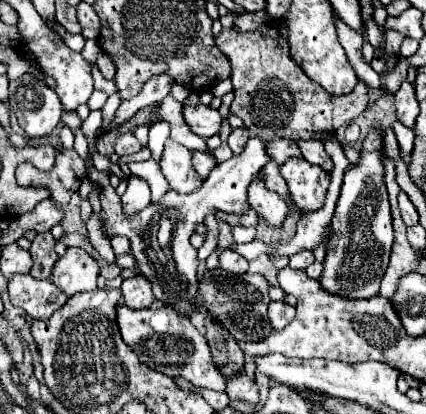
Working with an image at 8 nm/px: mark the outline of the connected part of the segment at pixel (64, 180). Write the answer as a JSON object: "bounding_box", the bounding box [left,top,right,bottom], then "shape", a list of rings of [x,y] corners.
{"bounding_box":[16,149,84,205],"shape":[[[56,149],[56,163],[54,169],[44,173],[38,171],[32,163],[22,163],[16,169],[16,179],[20,185],[34,185],[34,187],[48,187],[52,199],[60,205],[70,201],[70,195],[78,191],[80,181],[84,179],[84,161],[72,149]]]}

